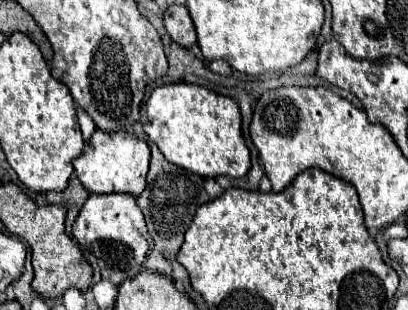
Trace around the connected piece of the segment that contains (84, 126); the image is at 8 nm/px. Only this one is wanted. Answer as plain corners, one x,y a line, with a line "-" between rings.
77,107
77,115
79,115
79,125
81,125
81,131
83,131
83,139
87,141
91,137
91,133
95,131
95,123
85,111
81,111
81,107

